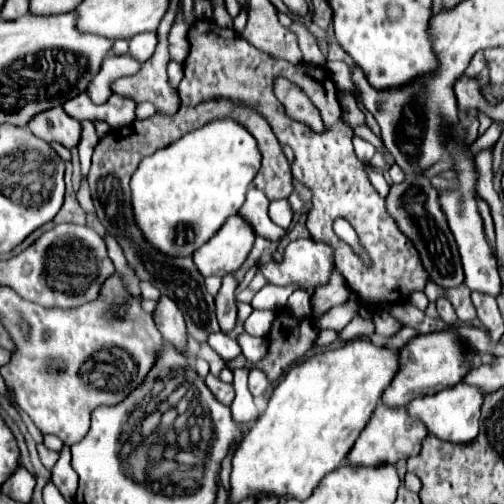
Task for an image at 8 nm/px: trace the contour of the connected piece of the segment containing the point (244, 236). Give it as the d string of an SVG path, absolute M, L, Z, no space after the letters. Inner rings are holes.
M238 214L230 216L220 232L194 252L194 264L202 276L226 276L236 272L254 246L252 226Z

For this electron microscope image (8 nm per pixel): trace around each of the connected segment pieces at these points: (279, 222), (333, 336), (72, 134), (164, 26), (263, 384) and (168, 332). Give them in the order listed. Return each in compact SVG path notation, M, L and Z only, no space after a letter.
M276 200L276 202L270 202L270 208L268 208L268 214L272 218L272 222L284 230L290 228L292 224L292 218L294 218L294 212L292 212L292 206L288 200Z
M322 330L318 340L316 340L316 344L314 344L314 348L326 348L336 340L338 340L338 332L336 330Z
M62 106L50 108L48 112L40 112L28 122L28 128L34 136L42 140L54 140L62 146L74 148L80 140L80 122L64 112Z
M162 20L158 26L158 46L156 52L150 60L146 60L140 68L138 74L118 78L112 82L112 92L120 96L128 96L134 102L152 102L160 108L164 114L176 114L180 100L178 94L170 88L168 76L166 76L166 66L170 62L170 52L168 52L168 34L172 28L174 20Z
M252 370L250 378L248 378L248 388L252 392L252 396L262 396L268 388L268 380L260 370Z
M160 296L152 316L164 340L184 352L186 350L186 324L176 302L170 300L168 296Z

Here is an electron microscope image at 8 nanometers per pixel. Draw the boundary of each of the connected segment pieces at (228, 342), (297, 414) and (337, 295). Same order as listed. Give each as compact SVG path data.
M216 332L216 334L208 336L208 346L212 350L216 350L222 356L222 360L234 360L236 356L242 354L242 350L236 344L236 340L232 340L230 336L226 336L224 332Z
M358 338L352 344L334 350L316 352L314 356L308 356L306 362L294 364L282 382L274 388L272 398L268 400L268 408L258 416L232 456L230 500L240 502L250 494L274 494L278 498L294 496L300 500L308 498L318 482L342 464L342 458L350 452L356 438L368 424L376 404L382 398L382 392L388 388L396 372L398 352L392 352L384 346L374 346L366 338Z
M334 270L330 276L330 282L312 294L312 314L320 316L320 314L326 314L330 308L348 302L348 294L350 294L350 288L346 280L338 270Z

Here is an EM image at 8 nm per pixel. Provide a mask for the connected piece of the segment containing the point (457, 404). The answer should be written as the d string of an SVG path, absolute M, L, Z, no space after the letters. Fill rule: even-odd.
M458 382L452 388L446 388L438 394L416 398L408 404L408 410L414 418L422 420L424 426L428 428L430 434L438 436L440 440L446 442L472 442L478 436L478 420L480 420L480 408L484 404L486 392L472 386L472 384L462 384Z

